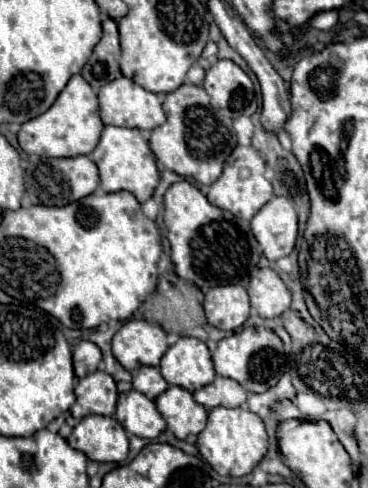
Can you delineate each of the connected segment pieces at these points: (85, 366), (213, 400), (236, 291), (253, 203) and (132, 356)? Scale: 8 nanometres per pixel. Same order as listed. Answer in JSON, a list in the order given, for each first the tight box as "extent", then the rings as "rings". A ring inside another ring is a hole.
[{"extent":[74,341,102,377],"rings":[[[80,341],[74,347],[74,373],[76,377],[86,377],[98,369],[98,363],[102,361],[102,353],[98,347],[90,341]]]},{"extent":[194,377,246,411],"rings":[[[216,377],[210,385],[194,393],[194,401],[204,405],[208,411],[214,407],[240,407],[246,401],[246,391],[228,377]]]},{"extent":[204,285,250,331],"rings":[[[220,285],[210,289],[204,297],[204,311],[206,311],[208,323],[222,331],[234,331],[242,327],[250,313],[246,287]]]},{"extent":[208,145,274,221],"rings":[[[238,145],[228,157],[218,181],[210,185],[210,191],[208,191],[210,203],[214,203],[216,207],[222,207],[224,211],[230,211],[232,215],[238,215],[240,219],[250,221],[260,211],[260,207],[274,197],[272,183],[264,177],[264,171],[266,171],[266,163],[260,159],[256,149]]]},{"extent":[112,319,168,371],"rings":[[[144,319],[124,323],[112,339],[112,353],[126,371],[136,371],[146,365],[158,367],[166,349],[168,341],[162,327]]]}]

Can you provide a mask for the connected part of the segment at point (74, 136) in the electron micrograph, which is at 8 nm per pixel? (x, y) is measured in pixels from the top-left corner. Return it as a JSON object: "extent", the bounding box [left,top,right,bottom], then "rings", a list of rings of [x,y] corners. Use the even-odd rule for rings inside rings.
{"extent":[18,75,104,157],"rings":[[[74,75],[46,113],[26,121],[20,127],[18,143],[28,155],[74,157],[74,155],[86,155],[94,151],[102,129],[104,129],[104,123],[98,115],[98,99],[92,87],[82,79],[82,75]]]}

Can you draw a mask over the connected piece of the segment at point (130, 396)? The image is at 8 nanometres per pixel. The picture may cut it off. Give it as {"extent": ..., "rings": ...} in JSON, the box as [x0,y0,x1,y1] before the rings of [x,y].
{"extent":[116,389,166,439],"rings":[[[134,389],[118,395],[116,419],[128,433],[142,439],[156,439],[166,429],[154,401]]]}

